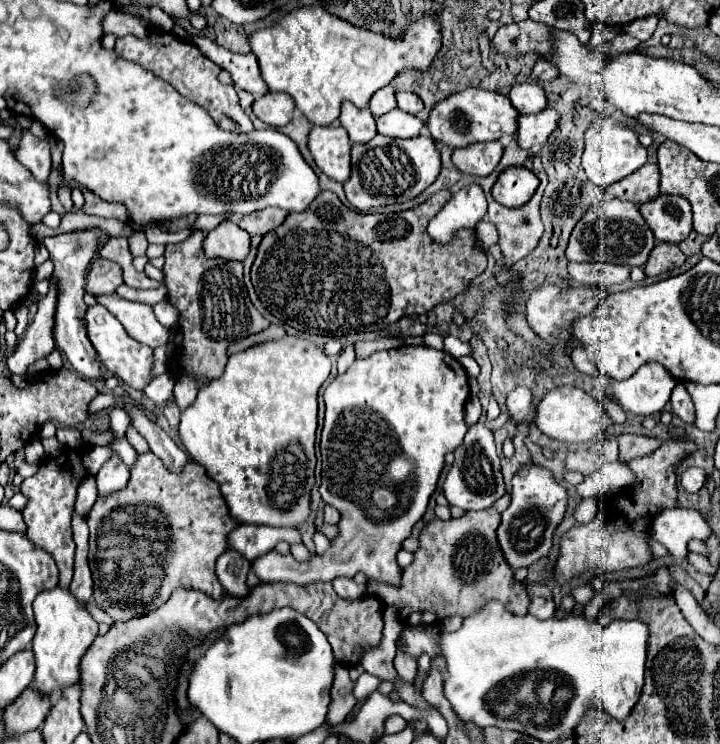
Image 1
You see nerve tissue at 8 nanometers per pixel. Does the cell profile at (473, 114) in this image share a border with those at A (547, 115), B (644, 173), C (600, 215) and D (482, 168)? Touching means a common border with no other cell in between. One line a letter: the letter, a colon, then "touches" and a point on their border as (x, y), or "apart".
A: touches (517, 124)
B: apart
C: apart
D: touches (476, 142)

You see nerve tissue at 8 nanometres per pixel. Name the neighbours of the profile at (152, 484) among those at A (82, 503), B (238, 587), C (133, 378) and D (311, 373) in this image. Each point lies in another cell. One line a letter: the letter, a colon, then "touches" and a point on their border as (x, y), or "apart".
A: touches (91, 507)
B: touches (217, 575)
C: apart
D: touches (219, 489)

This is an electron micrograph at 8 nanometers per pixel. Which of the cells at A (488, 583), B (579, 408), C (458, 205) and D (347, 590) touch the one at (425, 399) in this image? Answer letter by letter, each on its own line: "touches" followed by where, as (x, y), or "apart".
A: touches (389, 583)
B: apart
C: apart
D: touches (342, 576)

